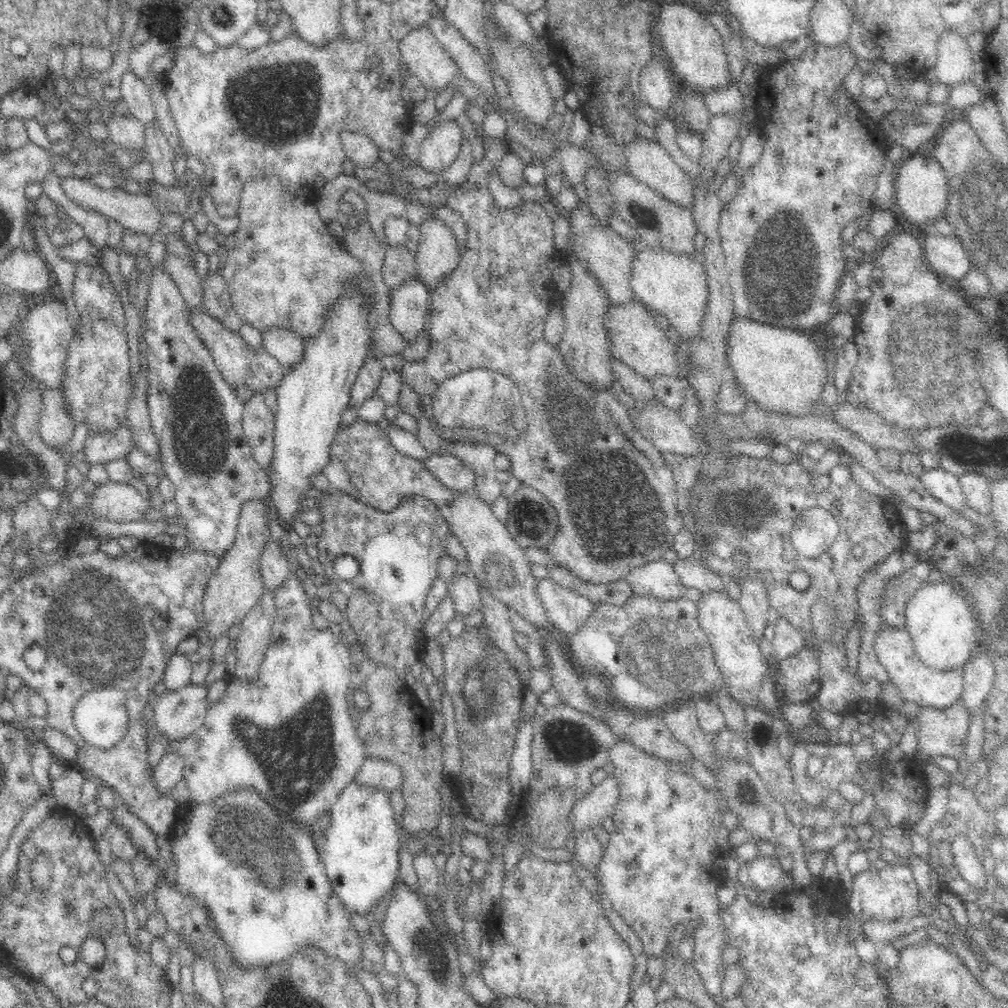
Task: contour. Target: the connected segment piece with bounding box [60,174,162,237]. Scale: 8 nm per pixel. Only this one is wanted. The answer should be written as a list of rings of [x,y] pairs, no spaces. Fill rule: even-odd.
[[[74,174],[61,179],[60,190],[62,190],[62,194],[72,204],[82,207],[84,210],[94,211],[100,213],[102,216],[114,219],[120,222],[125,229],[146,233],[146,235],[152,237],[156,230],[158,230],[158,226],[160,226],[162,215],[156,211],[154,202],[148,196],[131,194],[128,191],[122,191],[117,188],[104,190],[98,188],[90,180],[80,179]]]

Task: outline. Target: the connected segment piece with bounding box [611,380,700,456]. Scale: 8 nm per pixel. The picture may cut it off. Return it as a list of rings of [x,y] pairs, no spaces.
[[[613,380],[611,392],[614,394],[614,399],[624,407],[624,411],[628,414],[634,431],[640,434],[642,439],[650,442],[650,445],[652,445],[660,455],[676,454],[694,456],[694,454],[698,452],[700,445],[698,445],[698,443],[694,441],[694,437],[692,437],[692,428],[682,422],[676,409],[666,408],[666,406],[664,406],[662,402],[657,401],[656,398],[642,402],[642,408],[637,408],[637,400],[633,400],[633,397],[627,394],[615,380]]]

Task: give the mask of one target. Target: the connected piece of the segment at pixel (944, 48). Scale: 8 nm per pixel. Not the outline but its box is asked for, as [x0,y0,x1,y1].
[932,29,983,86]

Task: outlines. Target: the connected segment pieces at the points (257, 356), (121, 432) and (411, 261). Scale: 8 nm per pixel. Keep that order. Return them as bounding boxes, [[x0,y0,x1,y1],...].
[[189,308,286,392],[82,420,132,467],[381,245,416,290]]

